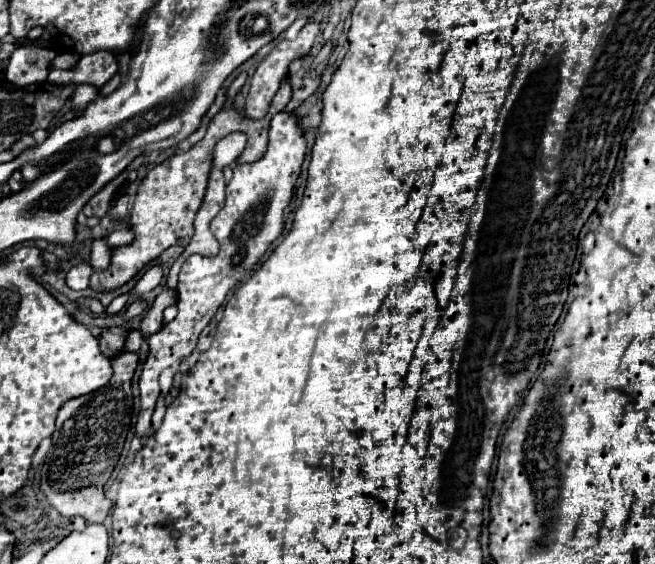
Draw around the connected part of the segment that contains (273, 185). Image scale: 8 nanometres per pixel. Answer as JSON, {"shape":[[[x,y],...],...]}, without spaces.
{"shape":[[[279,112],[271,120],[267,154],[253,164],[237,164],[233,168],[233,178],[227,186],[225,206],[211,222],[211,230],[217,232],[217,242],[221,244],[219,254],[211,258],[189,256],[185,260],[177,286],[179,314],[173,322],[163,324],[157,334],[147,338],[149,358],[143,364],[143,372],[139,378],[141,412],[137,420],[137,436],[147,436],[147,430],[151,428],[151,414],[161,394],[159,374],[169,366],[177,366],[195,350],[201,330],[211,322],[229,290],[237,286],[247,276],[247,272],[253,270],[253,266],[267,252],[269,244],[275,242],[277,236],[283,232],[283,212],[291,202],[301,164],[305,160],[305,150],[307,140],[299,118],[293,112]]]}

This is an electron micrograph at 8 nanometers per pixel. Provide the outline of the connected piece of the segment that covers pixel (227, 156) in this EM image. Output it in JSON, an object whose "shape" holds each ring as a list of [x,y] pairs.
{"shape":[[[241,132],[225,136],[225,138],[215,146],[213,166],[215,166],[215,168],[225,168],[225,166],[229,166],[231,162],[237,160],[237,156],[243,152],[243,148],[245,148],[245,136],[243,136]]]}

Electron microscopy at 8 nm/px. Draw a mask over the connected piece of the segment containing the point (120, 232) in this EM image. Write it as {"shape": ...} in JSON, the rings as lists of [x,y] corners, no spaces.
{"shape":[[[117,228],[107,238],[111,247],[119,247],[130,244],[134,240],[134,233],[130,228]]]}

